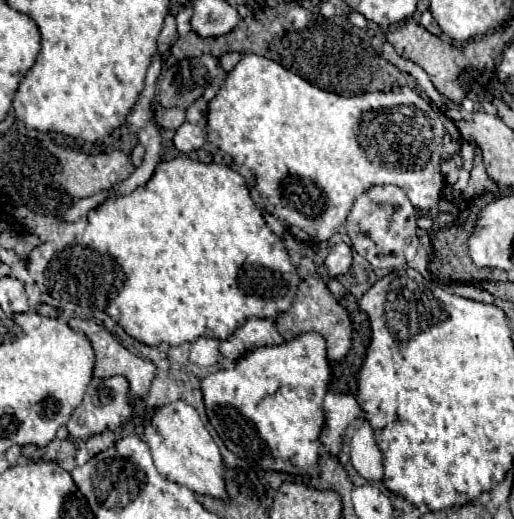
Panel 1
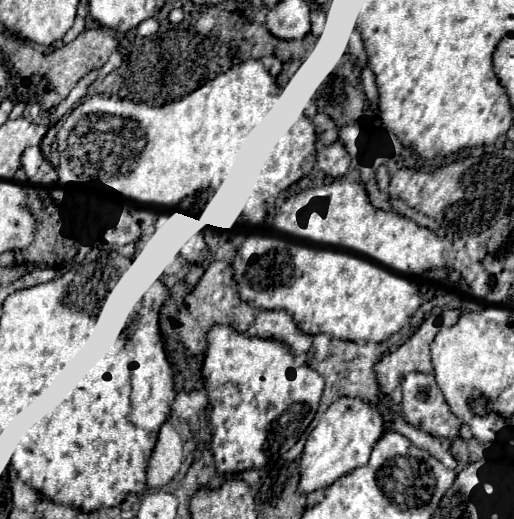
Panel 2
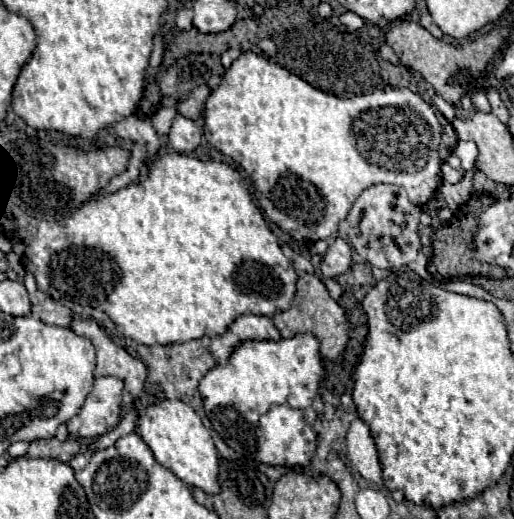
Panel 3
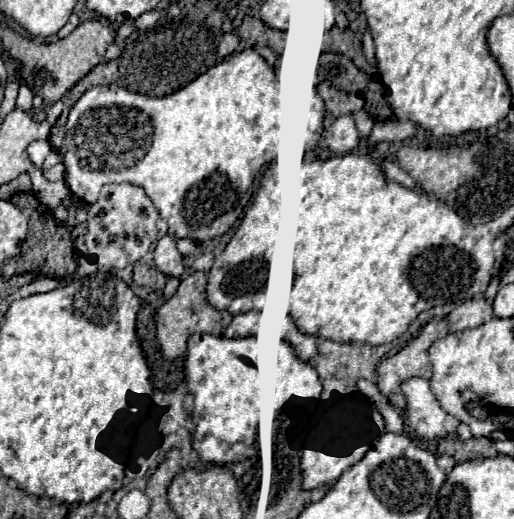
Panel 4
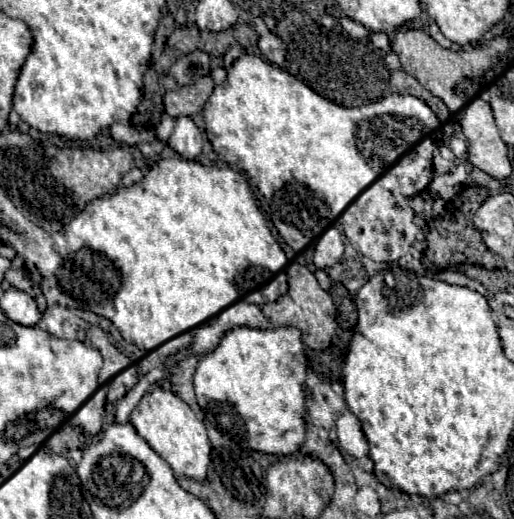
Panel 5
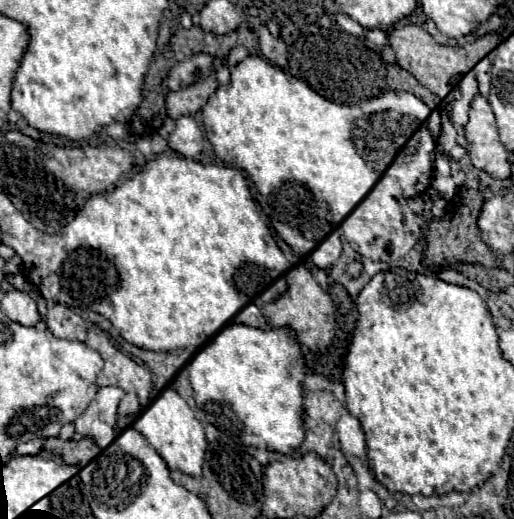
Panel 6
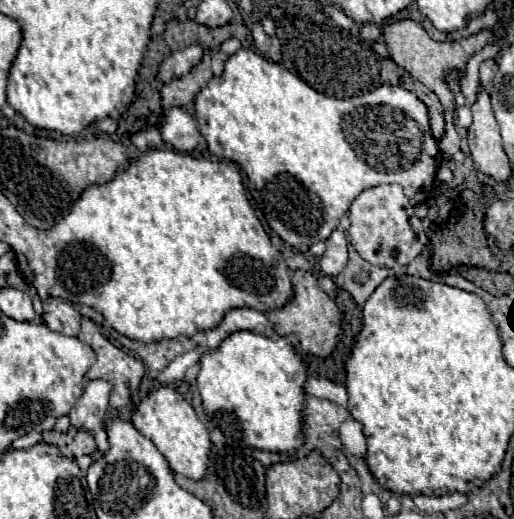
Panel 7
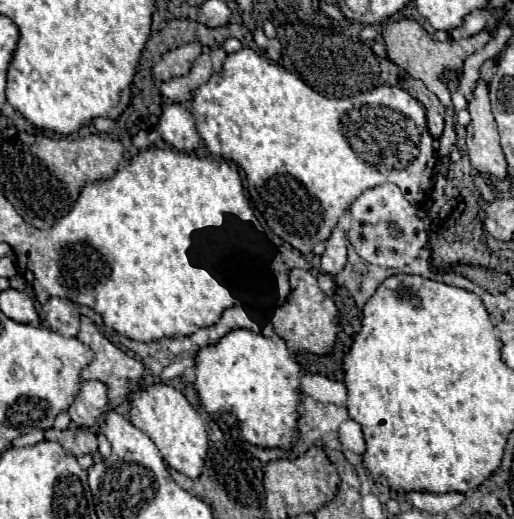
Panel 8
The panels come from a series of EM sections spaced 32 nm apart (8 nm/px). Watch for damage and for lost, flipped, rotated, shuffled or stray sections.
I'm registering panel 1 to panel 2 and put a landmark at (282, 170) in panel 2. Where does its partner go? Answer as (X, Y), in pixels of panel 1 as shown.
(238, 143)

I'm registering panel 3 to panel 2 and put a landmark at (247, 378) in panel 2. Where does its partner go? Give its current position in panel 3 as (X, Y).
(281, 381)

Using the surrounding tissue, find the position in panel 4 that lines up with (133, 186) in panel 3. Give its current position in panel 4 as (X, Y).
(391, 187)

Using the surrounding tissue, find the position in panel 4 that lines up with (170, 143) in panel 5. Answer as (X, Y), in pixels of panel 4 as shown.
(359, 139)

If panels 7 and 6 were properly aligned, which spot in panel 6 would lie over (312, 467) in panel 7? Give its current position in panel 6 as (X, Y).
(308, 463)

